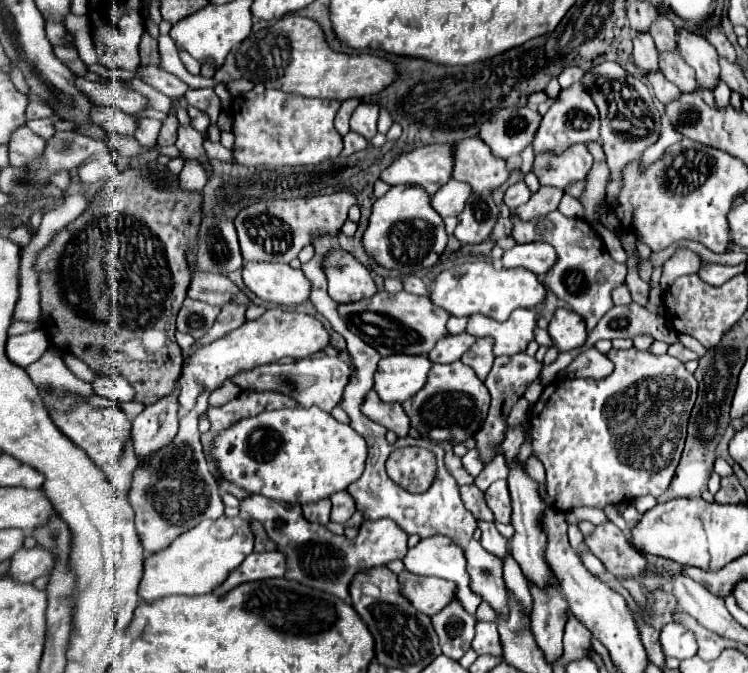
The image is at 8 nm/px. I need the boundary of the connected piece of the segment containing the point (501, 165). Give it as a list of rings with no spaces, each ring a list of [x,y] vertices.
[[[465,138],[453,144],[455,166],[451,178],[467,182],[473,192],[483,192],[487,188],[499,188],[509,172],[503,158],[495,158],[489,146],[481,138]]]

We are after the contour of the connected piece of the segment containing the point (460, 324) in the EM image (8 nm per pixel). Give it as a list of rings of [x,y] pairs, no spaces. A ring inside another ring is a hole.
[[[451,315],[450,317],[451,318],[449,318],[446,324],[449,334],[455,335],[464,332],[469,317],[457,317],[454,315]]]

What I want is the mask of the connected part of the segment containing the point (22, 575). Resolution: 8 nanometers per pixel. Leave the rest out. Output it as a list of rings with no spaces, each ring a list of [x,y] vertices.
[[[37,544],[33,548],[21,548],[11,558],[9,574],[19,582],[33,582],[39,576],[47,576],[55,568],[55,554],[45,546]]]

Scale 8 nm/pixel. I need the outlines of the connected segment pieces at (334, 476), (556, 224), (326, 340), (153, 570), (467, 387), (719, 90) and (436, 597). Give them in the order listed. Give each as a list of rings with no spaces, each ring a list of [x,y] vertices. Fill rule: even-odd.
[[[313,406],[309,410],[271,410],[245,418],[215,438],[215,448],[211,456],[215,458],[219,472],[229,482],[245,488],[251,494],[263,494],[267,498],[291,504],[309,504],[329,498],[339,490],[345,490],[363,474],[363,466],[367,460],[367,442],[363,442],[363,436],[357,434],[349,424],[341,424],[331,414]]]
[[[551,212],[541,218],[541,232],[539,232],[539,220],[523,222],[521,218],[515,218],[515,214],[509,216],[511,220],[511,236],[517,244],[527,242],[547,242],[557,252],[555,268],[551,268],[543,282],[547,288],[563,302],[569,304],[571,310],[575,310],[587,324],[587,330],[591,332],[595,324],[603,318],[603,314],[613,306],[611,302],[611,290],[621,286],[627,276],[625,264],[615,262],[607,250],[603,250],[603,242],[593,234],[591,226],[581,218],[567,218],[561,212]]]
[[[269,308],[261,318],[257,320],[247,320],[243,326],[237,330],[229,332],[227,336],[215,340],[213,344],[197,350],[189,366],[183,372],[181,378],[181,394],[179,402],[183,412],[189,412],[195,406],[197,396],[203,388],[219,388],[223,380],[231,378],[239,370],[249,370],[261,364],[271,364],[277,362],[279,358],[307,358],[331,344],[331,334],[329,330],[313,316],[297,312],[297,310],[285,310],[285,308]]]
[[[221,516],[217,520],[203,520],[199,522],[199,526],[175,538],[171,546],[145,556],[139,598],[151,604],[171,594],[209,594],[217,586],[221,586],[223,578],[227,578],[227,574],[231,574],[231,570],[235,570],[247,558],[249,552],[253,552],[253,534],[247,520],[243,520],[241,516]]]
[[[453,362],[453,364],[433,364],[431,368],[431,378],[427,378],[427,386],[423,386],[423,390],[419,390],[419,394],[415,394],[415,398],[411,398],[411,402],[405,402],[403,408],[411,420],[411,426],[415,430],[419,430],[421,436],[427,436],[431,438],[433,442],[451,442],[451,444],[457,444],[457,442],[465,442],[467,438],[475,436],[487,416],[487,410],[489,410],[489,392],[485,388],[485,384],[475,376],[475,372],[465,366],[463,362]]]
[[[719,82],[719,86],[713,90],[715,94],[715,108],[717,110],[725,110],[731,102],[729,102],[729,98],[731,98],[731,90],[727,88],[727,84],[725,82]]]
[[[403,570],[399,574],[399,582],[409,602],[427,616],[437,614],[439,610],[443,610],[443,606],[447,606],[447,602],[451,602],[451,598],[455,598],[455,586],[441,578],[415,576]]]

